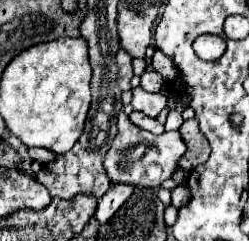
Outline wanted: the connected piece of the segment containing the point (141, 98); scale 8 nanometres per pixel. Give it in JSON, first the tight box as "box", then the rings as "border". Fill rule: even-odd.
{"box":[131,86,167,118],"border":[[[141,86],[133,88],[133,100],[131,100],[131,106],[151,118],[155,118],[165,106],[167,106],[167,98],[163,98],[163,94],[149,94],[145,92]]]}

